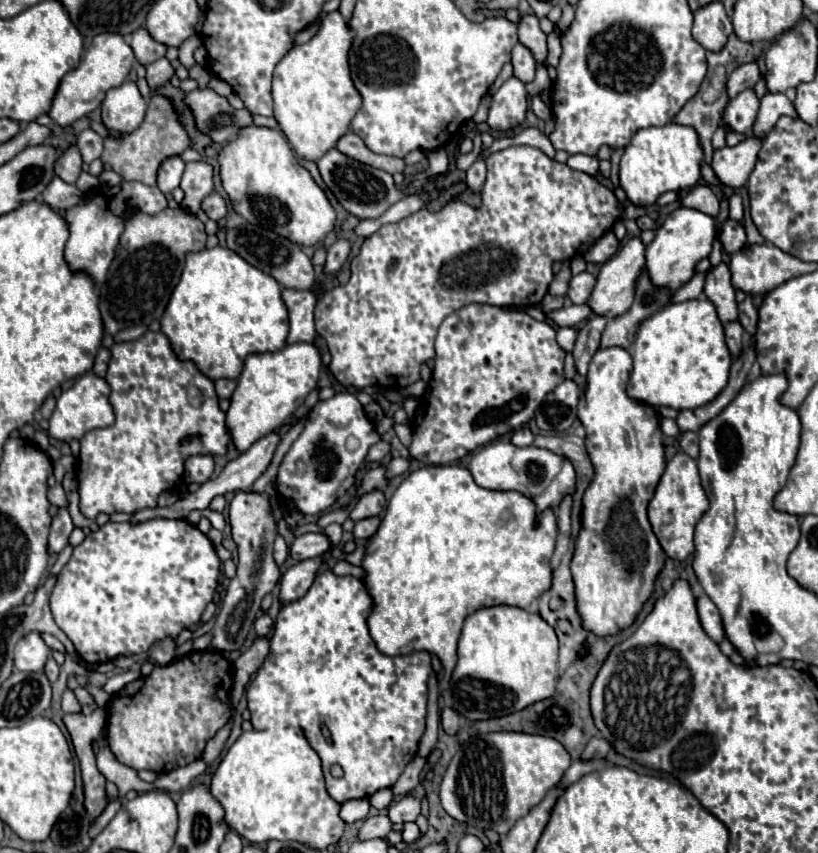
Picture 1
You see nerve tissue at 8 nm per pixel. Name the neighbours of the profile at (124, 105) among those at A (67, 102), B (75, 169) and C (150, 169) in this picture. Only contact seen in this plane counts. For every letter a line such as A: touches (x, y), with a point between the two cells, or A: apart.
A: touches (112, 88)
B: apart
C: touches (141, 123)

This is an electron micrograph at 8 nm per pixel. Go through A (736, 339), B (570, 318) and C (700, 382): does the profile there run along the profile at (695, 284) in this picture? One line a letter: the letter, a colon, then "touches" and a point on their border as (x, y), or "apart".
A: apart
B: apart
C: touches (683, 301)

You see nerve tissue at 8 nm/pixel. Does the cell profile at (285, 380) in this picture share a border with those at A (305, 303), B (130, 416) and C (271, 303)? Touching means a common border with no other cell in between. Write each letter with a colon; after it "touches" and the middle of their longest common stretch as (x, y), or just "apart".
A: touches (299, 341)
B: touches (226, 428)
C: touches (255, 353)

